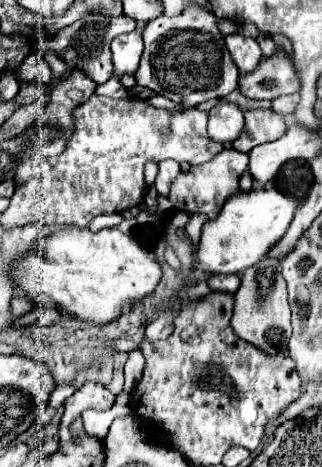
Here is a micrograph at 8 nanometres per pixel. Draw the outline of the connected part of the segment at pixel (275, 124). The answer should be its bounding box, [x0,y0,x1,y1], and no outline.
[233,110,287,152]

